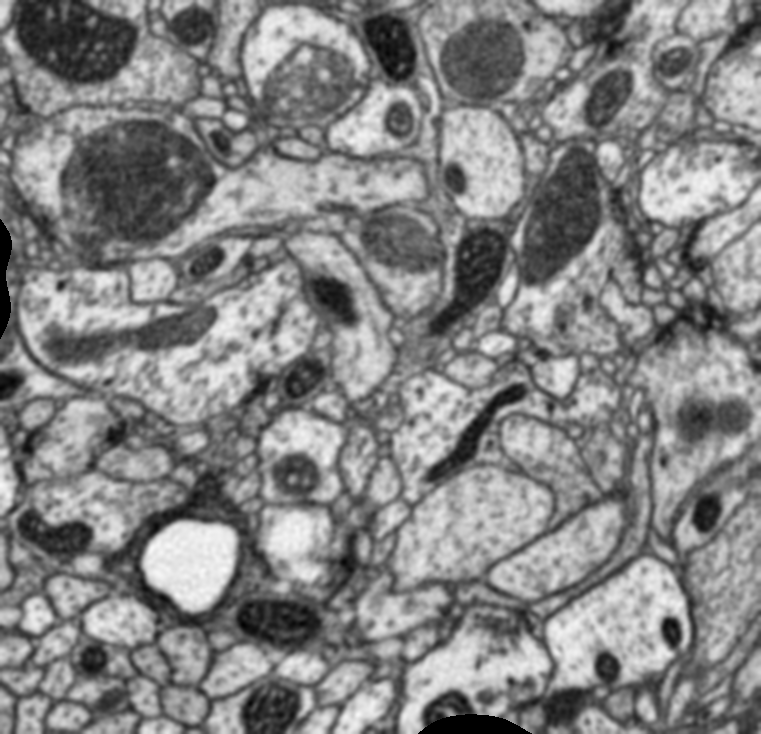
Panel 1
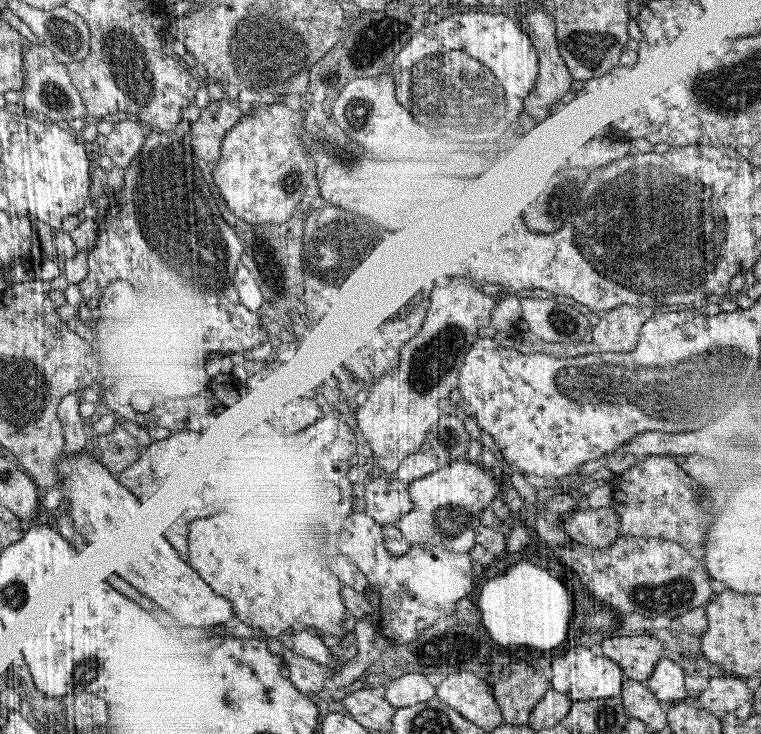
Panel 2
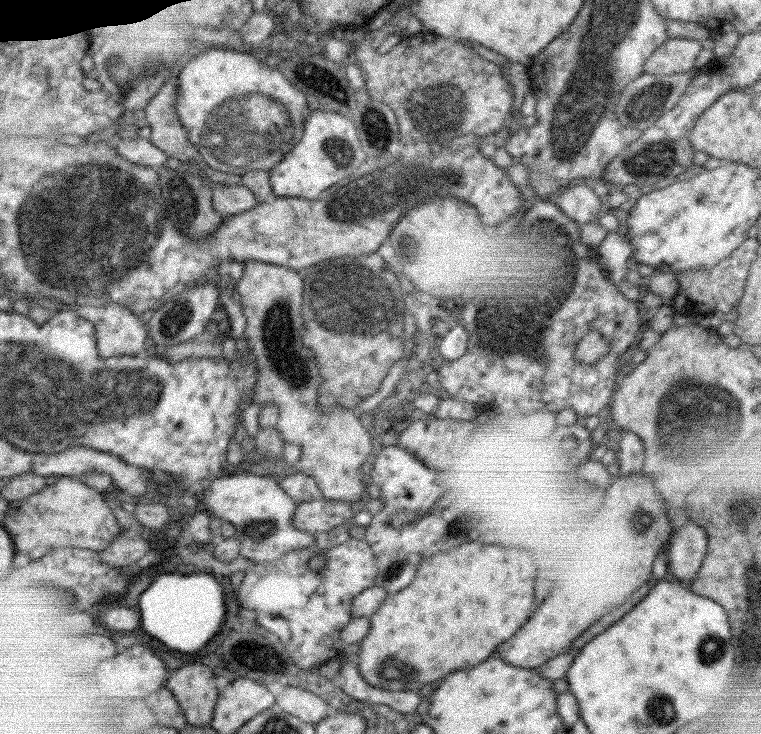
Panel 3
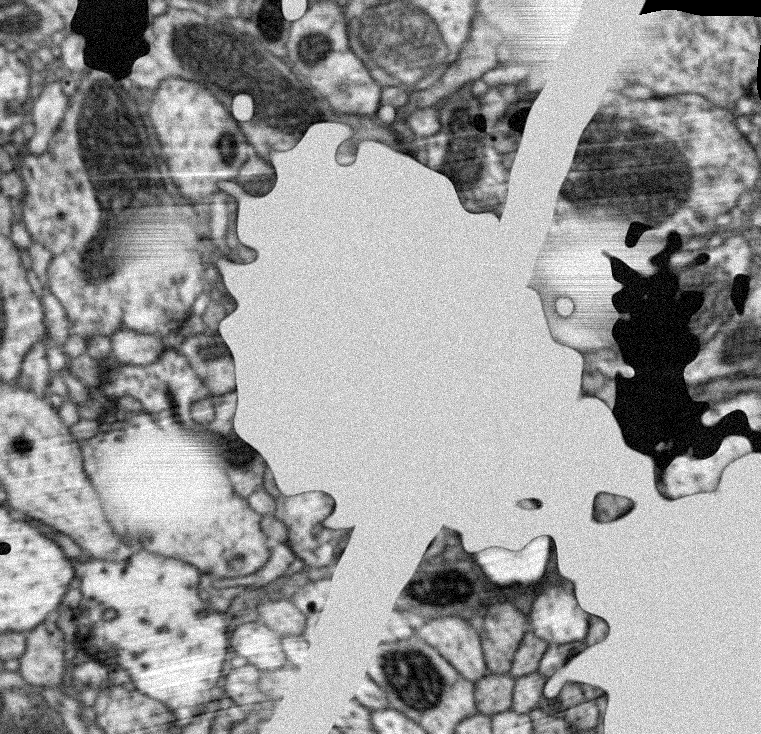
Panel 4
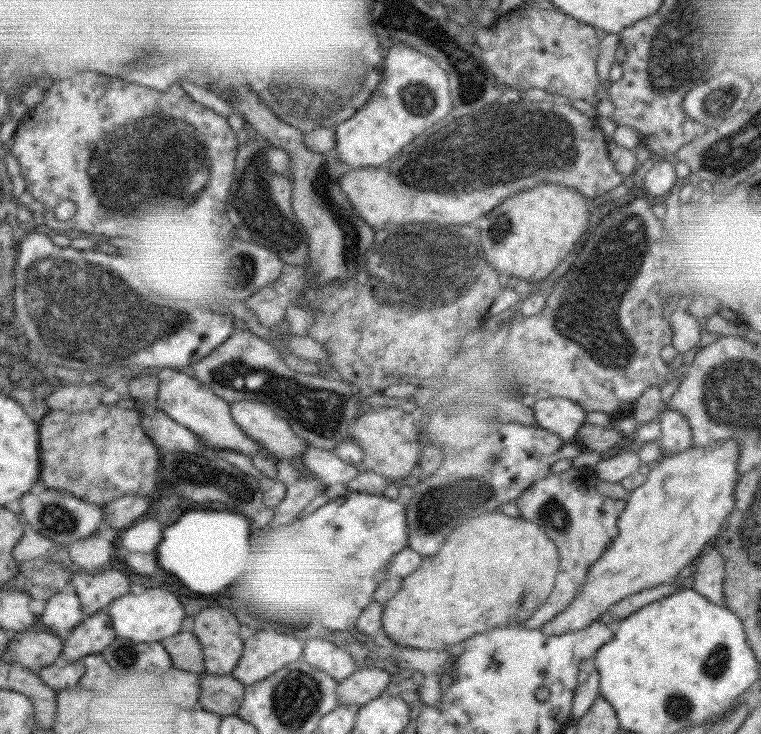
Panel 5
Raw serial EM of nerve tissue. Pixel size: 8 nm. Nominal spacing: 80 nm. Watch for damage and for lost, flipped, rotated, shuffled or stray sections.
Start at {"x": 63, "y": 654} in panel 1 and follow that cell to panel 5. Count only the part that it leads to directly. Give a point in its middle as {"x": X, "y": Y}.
{"x": 96, "y": 634}

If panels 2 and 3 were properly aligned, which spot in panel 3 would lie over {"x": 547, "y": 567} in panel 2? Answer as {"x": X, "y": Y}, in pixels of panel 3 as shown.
{"x": 172, "y": 575}

